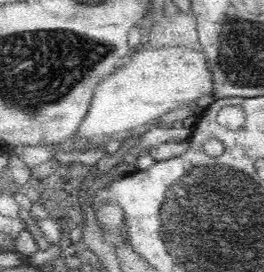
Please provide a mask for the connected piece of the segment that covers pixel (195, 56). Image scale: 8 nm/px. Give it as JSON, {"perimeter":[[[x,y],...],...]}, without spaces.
{"perimeter":[[[146,47],[146,51],[131,53],[130,56],[131,60],[127,64],[118,66],[95,87],[88,113],[73,137],[74,144],[68,149],[94,147],[101,140],[116,138],[119,133],[127,135],[137,132],[165,113],[177,107],[190,106],[192,102],[196,105],[200,97],[214,93],[212,72],[204,51],[192,51],[185,47]]]}

